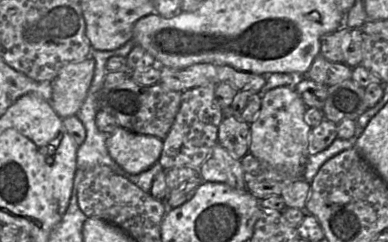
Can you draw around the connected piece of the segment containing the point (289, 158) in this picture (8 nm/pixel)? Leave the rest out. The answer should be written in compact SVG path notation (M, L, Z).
M280 86L261 95L260 111L249 124L249 153L291 178L302 178L309 157L311 131L304 117L307 106L293 86Z

